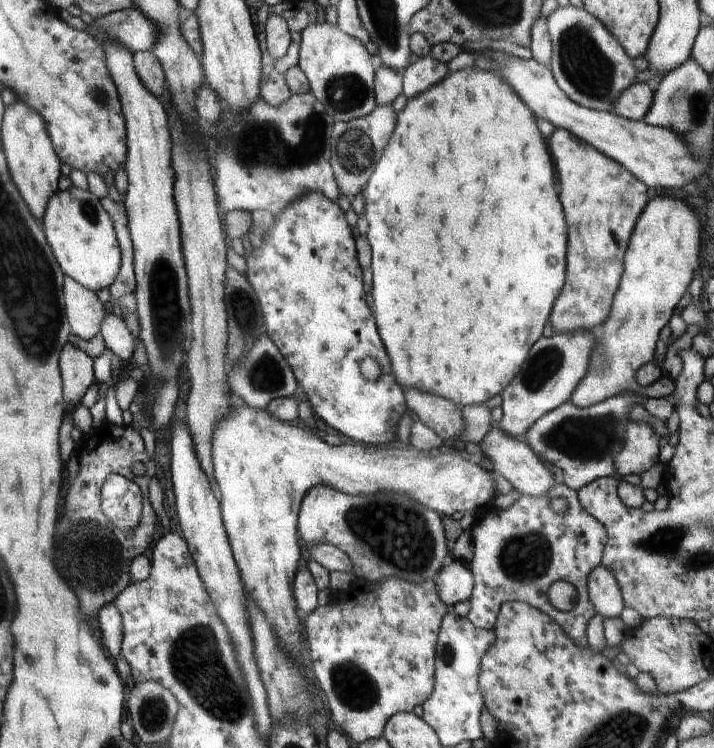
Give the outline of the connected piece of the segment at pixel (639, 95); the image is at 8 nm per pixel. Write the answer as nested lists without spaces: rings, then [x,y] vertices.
[[[640,80],[639,84],[634,84],[622,92],[618,98],[613,114],[627,120],[643,121],[649,109],[653,105],[654,96],[652,90]]]

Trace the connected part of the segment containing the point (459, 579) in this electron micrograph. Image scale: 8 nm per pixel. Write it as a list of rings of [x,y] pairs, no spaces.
[[[453,558],[445,565],[442,575],[437,577],[436,582],[440,588],[441,600],[446,602],[448,607],[454,607],[457,602],[472,598],[476,578],[467,564]]]

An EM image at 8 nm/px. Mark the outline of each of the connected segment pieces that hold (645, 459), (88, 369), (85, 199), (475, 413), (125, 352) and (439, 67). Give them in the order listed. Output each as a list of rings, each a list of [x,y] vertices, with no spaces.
[[[632,421],[629,423],[624,445],[615,457],[615,472],[622,478],[640,475],[660,463],[662,436],[653,432],[653,425]]]
[[[73,337],[65,347],[61,368],[67,402],[70,401],[72,406],[80,406],[86,392],[98,382],[96,360],[72,340]]]
[[[75,185],[70,190],[60,191],[50,200],[49,210],[42,221],[47,233],[48,242],[53,246],[57,260],[60,262],[67,277],[78,280],[83,286],[98,292],[102,288],[110,289],[116,282],[122,270],[122,246],[118,242],[118,234],[114,228],[114,220],[104,208],[104,202],[100,196],[96,196],[90,190],[83,190]]]
[[[486,404],[464,406],[461,412],[465,421],[465,430],[456,439],[458,450],[468,441],[480,445],[491,432],[493,426],[496,426],[492,420],[491,410]]]
[[[113,312],[109,314],[104,320],[102,334],[107,346],[119,360],[132,360],[132,356],[136,352],[136,340],[134,340],[124,317],[113,314]]]
[[[430,55],[421,57],[414,64],[410,64],[410,67],[406,68],[406,72],[402,74],[402,93],[408,100],[411,100],[437,83],[443,82],[449,74],[444,63],[435,60]]]

